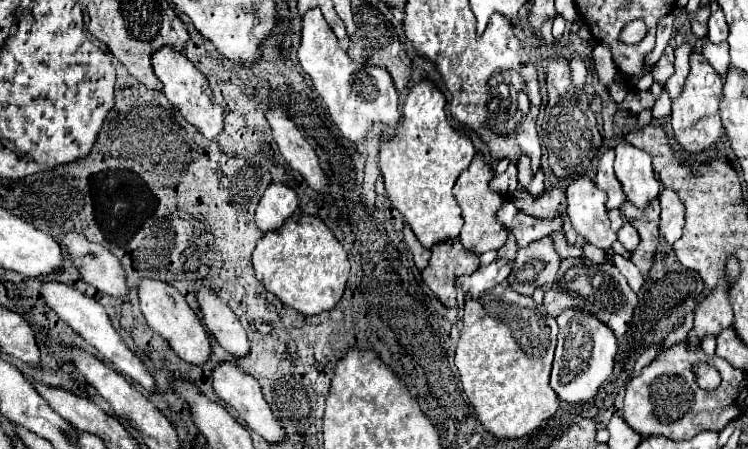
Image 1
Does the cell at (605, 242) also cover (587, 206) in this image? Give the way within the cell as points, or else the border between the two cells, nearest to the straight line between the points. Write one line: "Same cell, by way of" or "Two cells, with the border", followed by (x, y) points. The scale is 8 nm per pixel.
Same cell, by way of (590, 227)

